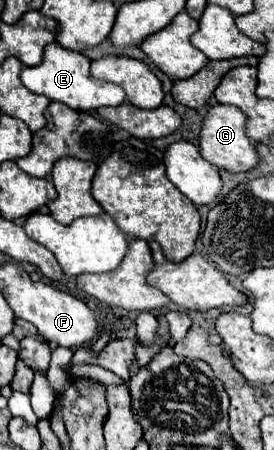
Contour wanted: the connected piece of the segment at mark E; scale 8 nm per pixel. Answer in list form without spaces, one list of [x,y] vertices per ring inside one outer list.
[[[50,43],[44,49],[44,61],[38,67],[24,67],[20,79],[26,89],[38,95],[46,95],[50,101],[60,101],[76,111],[96,111],[100,107],[116,107],[126,101],[126,93],[120,85],[104,83],[90,73],[90,59],[82,53],[68,51],[58,43]]]

